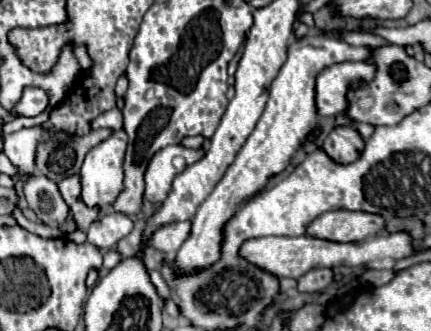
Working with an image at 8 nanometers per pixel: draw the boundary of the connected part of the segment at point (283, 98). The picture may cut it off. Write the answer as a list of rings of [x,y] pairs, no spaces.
[[[308,34],[302,40],[294,40],[288,46],[288,60],[280,68],[280,74],[274,78],[264,114],[260,116],[254,132],[248,136],[236,160],[228,166],[224,178],[216,184],[212,194],[200,204],[196,216],[192,218],[192,234],[176,252],[172,270],[176,274],[194,274],[204,268],[210,268],[220,260],[224,226],[236,214],[236,208],[258,194],[270,178],[282,174],[290,164],[294,152],[300,148],[304,138],[314,130],[320,116],[316,110],[316,76],[332,64],[348,61],[363,61],[372,55],[374,48],[353,47],[344,40],[326,36],[326,34]]]

